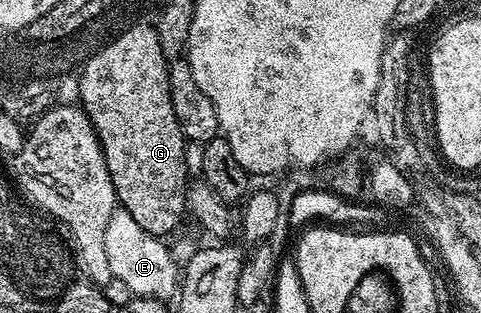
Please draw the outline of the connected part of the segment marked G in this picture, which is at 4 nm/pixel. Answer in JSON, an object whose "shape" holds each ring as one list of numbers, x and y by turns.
{"shape":[[132,30,127,32,127,36,117,41,117,46,102,48,86,61,86,68,79,75,78,82,81,82,77,86,77,94,81,97,79,105,85,111,85,115,91,120,91,124,97,133,97,138,101,142,101,151,107,160,107,172,111,172,111,184,117,193,120,209,130,213,132,219,145,232,156,236,166,236,165,234,171,233,180,224,181,213,184,215,187,210,185,204,185,192,187,189,187,181,185,182,185,146,187,147,187,139,185,133,179,128,179,120,175,120,175,112,171,104,171,92,169,91,169,69,165,63,161,41,158,38,153,38,153,34,149,34,149,30]]}

